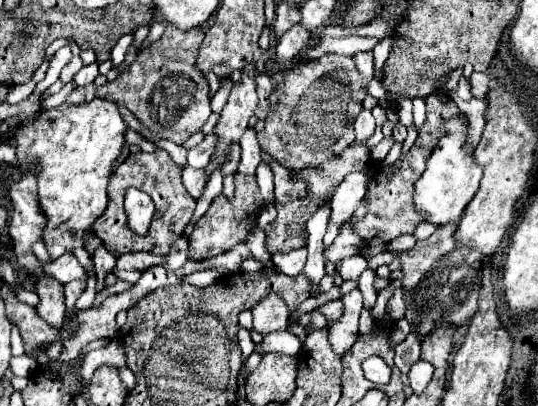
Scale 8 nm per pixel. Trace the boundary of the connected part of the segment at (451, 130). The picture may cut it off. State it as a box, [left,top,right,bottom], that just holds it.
[414,116,482,228]

